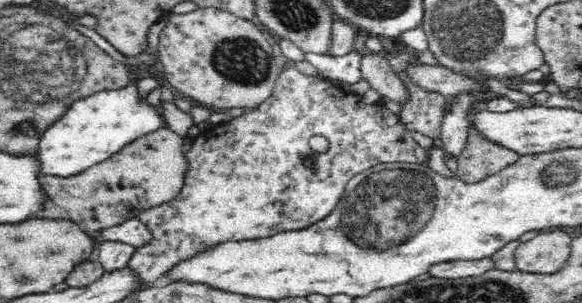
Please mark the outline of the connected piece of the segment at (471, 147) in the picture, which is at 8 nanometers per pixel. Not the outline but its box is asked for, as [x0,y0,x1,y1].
[456,127,517,184]

